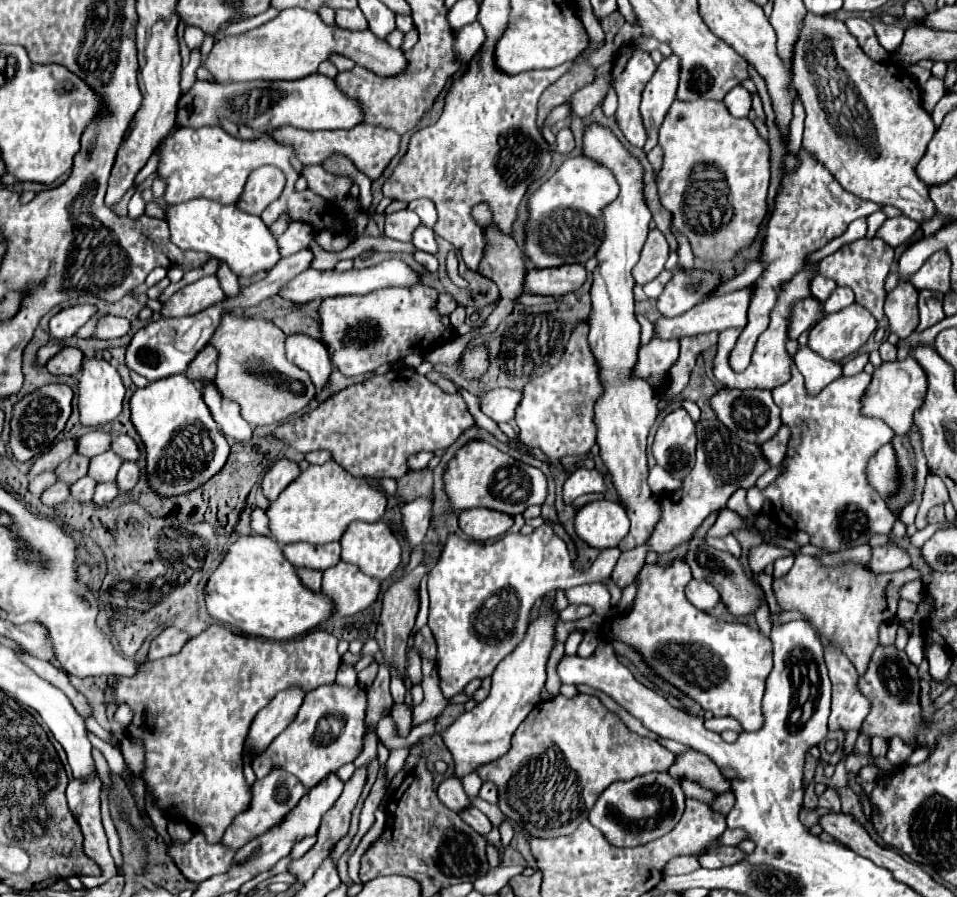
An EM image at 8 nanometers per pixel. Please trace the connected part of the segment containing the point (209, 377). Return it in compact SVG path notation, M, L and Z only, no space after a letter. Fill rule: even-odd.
M205 345L203 351L193 359L189 369L185 371L185 375L197 385L213 381L215 373L217 373L217 349L213 345Z

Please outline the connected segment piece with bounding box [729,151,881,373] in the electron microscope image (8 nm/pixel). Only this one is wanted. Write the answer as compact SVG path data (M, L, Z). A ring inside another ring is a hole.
M799 151L799 159L801 165L795 173L785 175L783 187L775 197L775 211L769 221L767 237L761 251L761 261L767 261L769 267L755 281L755 291L749 305L749 323L741 331L737 345L729 355L729 365L737 373L745 371L751 363L751 353L757 343L757 337L769 325L769 311L773 309L773 303L777 299L779 285L785 279L791 279L805 265L805 255L845 233L851 221L859 217L869 217L871 213L881 209L881 205L857 199L855 195L849 195L845 189L841 189L833 175L829 175L829 171L825 171L825 167L821 167L821 163L817 163L811 155L805 155L805 151Z

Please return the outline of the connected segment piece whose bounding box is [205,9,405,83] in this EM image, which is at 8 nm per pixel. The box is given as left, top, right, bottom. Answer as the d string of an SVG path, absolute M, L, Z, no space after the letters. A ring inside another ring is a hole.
M283 9L273 21L251 29L239 37L227 37L219 41L209 57L205 67L215 75L217 81L251 81L251 79L303 79L317 71L321 61L327 61L331 55L343 55L353 59L357 65L381 75L399 75L405 69L405 57L399 49L393 49L387 41L375 37L369 29L349 31L337 25L325 25L315 11L305 9Z

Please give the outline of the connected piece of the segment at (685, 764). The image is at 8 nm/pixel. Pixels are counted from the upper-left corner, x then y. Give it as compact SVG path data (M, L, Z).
M693 749L677 755L673 767L669 767L667 773L675 779L691 779L705 789L713 789L719 795L729 791L729 783L721 779L721 771L713 767L713 761L707 755L701 755Z

